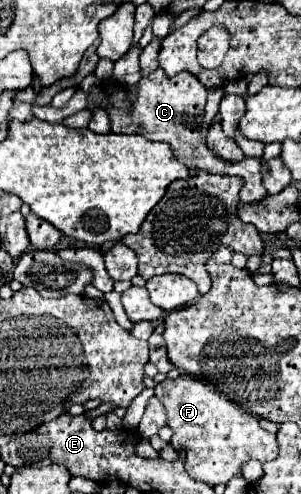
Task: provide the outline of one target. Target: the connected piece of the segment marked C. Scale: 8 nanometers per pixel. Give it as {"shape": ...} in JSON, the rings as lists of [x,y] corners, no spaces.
{"shape":[[[162,69],[152,71],[148,77],[142,77],[138,81],[136,101],[132,103],[132,91],[114,81],[114,79],[102,79],[100,81],[100,95],[106,99],[104,111],[110,117],[110,127],[114,133],[142,133],[152,141],[164,141],[172,147],[174,157],[192,169],[202,169],[208,173],[224,173],[224,175],[238,175],[244,179],[244,195],[240,195],[240,201],[244,203],[258,203],[266,197],[262,177],[260,177],[260,159],[256,157],[244,157],[238,163],[228,163],[214,155],[214,151],[208,147],[204,139],[204,105],[206,105],[206,93],[208,89],[190,73],[174,75],[172,79],[162,73]]]}

